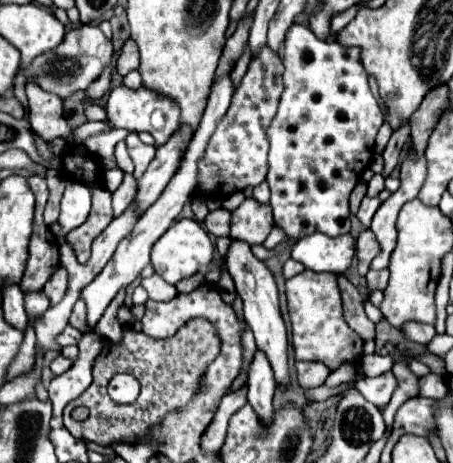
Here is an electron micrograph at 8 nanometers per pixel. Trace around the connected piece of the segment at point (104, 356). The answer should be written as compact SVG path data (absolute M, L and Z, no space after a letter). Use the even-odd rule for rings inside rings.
M194 318L186 322L172 338L152 340L142 332L134 332L130 326L124 328L124 340L114 344L104 340L104 350L94 362L94 382L90 388L64 408L64 426L76 438L86 438L98 446L110 446L114 442L132 442L150 432L152 426L160 424L168 412L176 412L186 402L190 402L206 372L206 366L216 358L222 340L218 338L216 326L206 318ZM126 372L132 374L142 390L134 404L116 404L106 388L114 374ZM76 406L86 406L90 410L88 420L76 422L70 412Z

